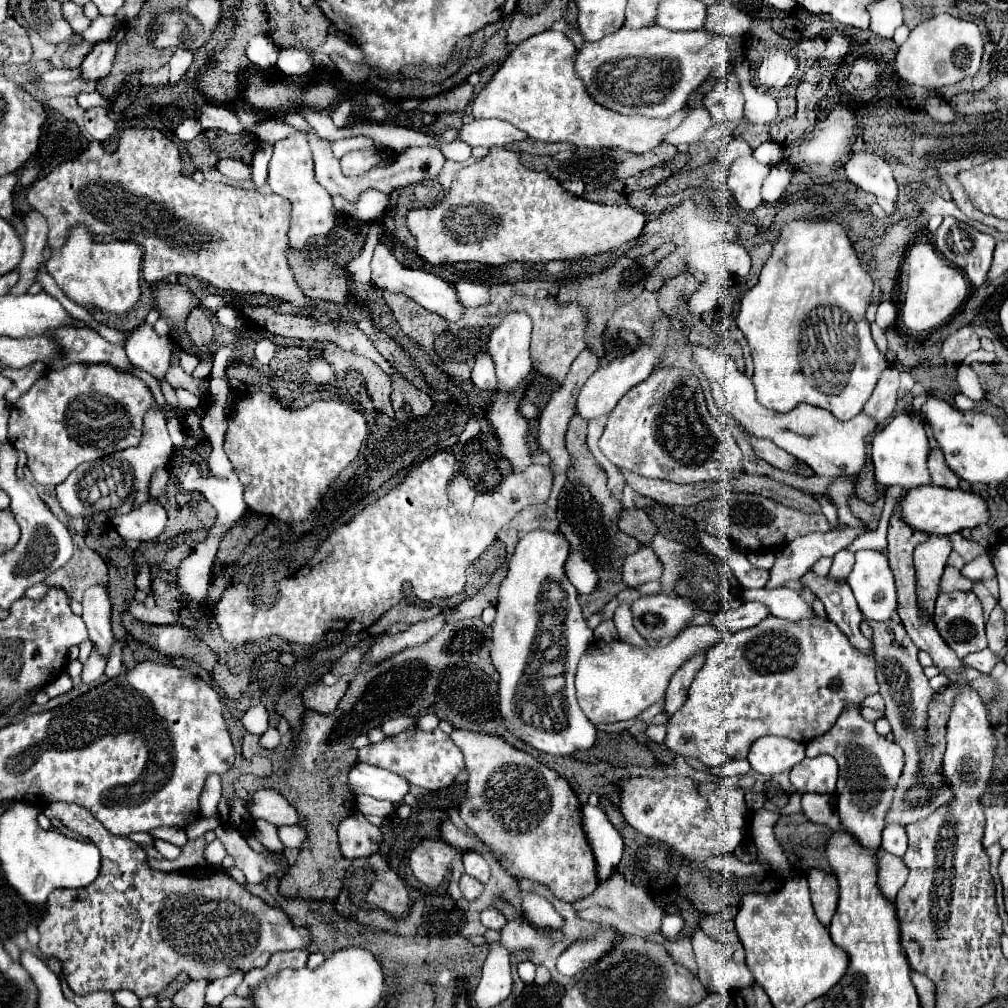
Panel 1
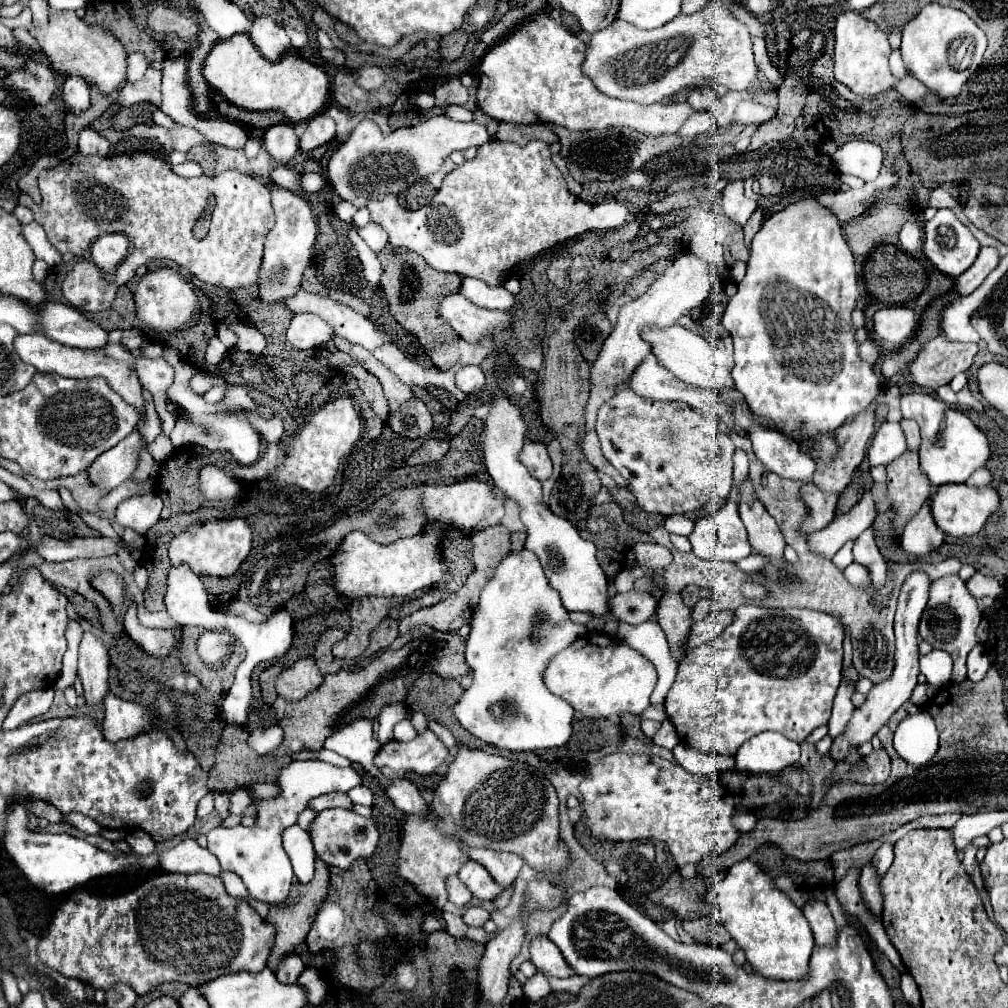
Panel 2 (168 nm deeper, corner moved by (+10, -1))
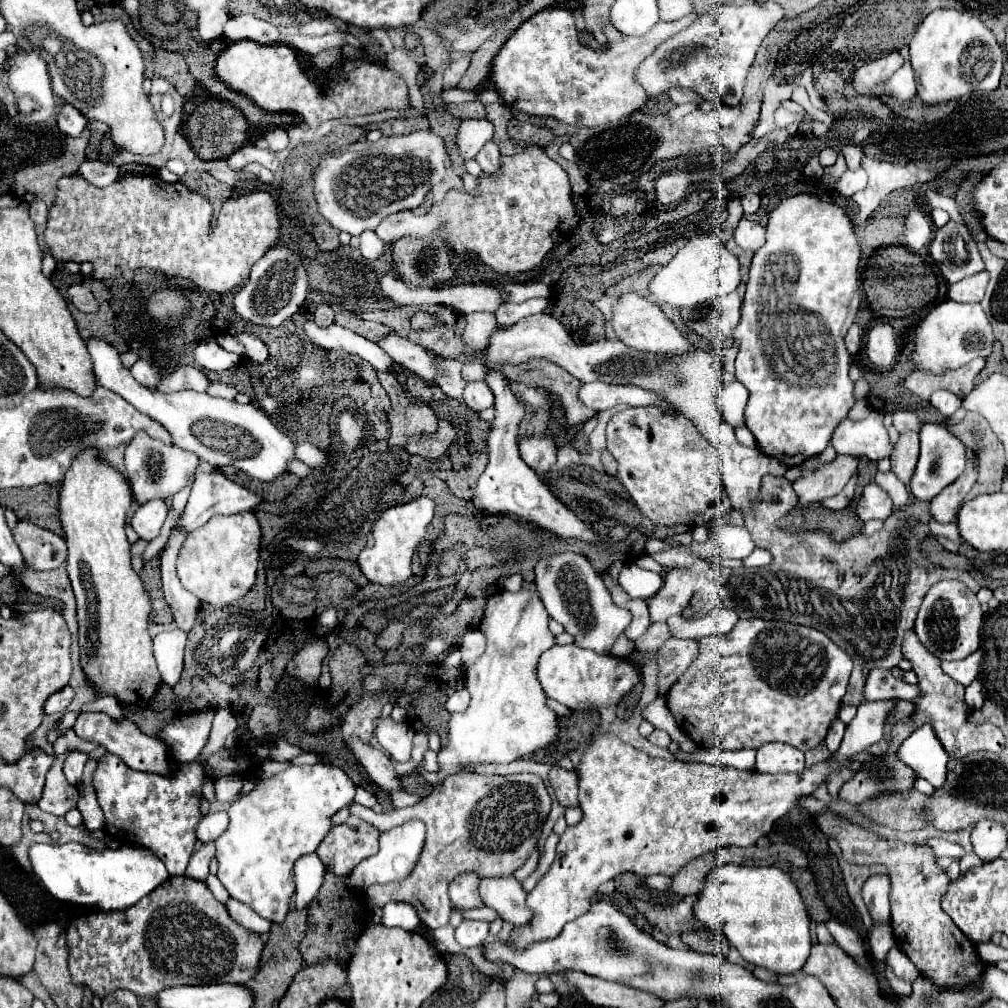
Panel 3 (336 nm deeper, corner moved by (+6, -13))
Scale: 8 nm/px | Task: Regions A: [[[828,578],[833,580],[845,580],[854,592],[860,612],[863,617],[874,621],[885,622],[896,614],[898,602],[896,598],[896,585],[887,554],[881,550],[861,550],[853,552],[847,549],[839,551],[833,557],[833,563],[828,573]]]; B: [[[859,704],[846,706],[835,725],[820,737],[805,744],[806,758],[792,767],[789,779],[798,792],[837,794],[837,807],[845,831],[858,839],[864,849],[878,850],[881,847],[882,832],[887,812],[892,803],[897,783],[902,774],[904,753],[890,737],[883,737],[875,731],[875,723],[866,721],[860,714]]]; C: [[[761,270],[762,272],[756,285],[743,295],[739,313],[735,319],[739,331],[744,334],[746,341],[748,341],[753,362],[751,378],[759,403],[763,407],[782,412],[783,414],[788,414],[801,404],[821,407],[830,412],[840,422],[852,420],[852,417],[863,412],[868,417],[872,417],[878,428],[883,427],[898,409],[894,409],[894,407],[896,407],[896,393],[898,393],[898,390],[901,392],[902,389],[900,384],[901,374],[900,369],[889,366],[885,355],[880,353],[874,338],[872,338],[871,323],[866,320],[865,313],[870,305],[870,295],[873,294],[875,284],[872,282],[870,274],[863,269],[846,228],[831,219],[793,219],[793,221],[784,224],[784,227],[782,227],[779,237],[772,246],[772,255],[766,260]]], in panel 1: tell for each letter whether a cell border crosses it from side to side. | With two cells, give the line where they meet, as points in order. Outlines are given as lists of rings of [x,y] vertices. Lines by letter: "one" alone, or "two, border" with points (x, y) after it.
A: two, border (855, 552), (854, 564), (845, 576), (845, 580)
B: two, border (806, 758), (827, 753), (835, 759), (838, 766), (836, 792)
C: two, border (889, 367), (879, 376), (870, 396), (862, 407), (863, 411)

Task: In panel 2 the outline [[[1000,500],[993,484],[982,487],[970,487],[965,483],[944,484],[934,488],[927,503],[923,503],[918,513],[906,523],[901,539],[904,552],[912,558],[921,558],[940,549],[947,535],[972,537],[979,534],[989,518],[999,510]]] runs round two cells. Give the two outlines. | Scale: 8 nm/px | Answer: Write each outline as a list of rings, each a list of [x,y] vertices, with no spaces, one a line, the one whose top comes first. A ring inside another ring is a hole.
[[[965,483],[944,484],[934,488],[928,498],[934,523],[945,535],[950,537],[972,537],[979,534],[989,518],[999,510],[1000,497],[993,484],[982,487],[970,487]]]
[[[923,503],[903,530],[901,544],[904,552],[912,558],[921,558],[940,549],[945,542],[946,535],[934,523],[929,503]]]

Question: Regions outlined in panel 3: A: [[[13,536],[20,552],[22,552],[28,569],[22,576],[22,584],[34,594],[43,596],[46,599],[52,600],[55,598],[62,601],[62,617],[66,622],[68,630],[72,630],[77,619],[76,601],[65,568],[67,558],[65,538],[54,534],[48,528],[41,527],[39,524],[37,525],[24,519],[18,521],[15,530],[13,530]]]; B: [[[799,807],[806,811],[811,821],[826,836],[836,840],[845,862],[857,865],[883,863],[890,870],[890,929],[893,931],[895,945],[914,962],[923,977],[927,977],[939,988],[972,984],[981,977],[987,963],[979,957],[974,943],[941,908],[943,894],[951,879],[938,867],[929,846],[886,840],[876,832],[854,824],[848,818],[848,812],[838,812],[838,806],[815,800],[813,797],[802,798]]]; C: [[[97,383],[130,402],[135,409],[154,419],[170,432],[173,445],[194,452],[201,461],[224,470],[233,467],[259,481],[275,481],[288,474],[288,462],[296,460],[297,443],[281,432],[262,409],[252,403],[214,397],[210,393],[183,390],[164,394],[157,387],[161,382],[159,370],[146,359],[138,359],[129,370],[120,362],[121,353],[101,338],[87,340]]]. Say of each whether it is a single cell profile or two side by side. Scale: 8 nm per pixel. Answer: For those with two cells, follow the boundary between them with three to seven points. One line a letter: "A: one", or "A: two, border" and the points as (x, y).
A: two, border (64, 565), (62, 564), (50, 570), (28, 570)
B: one
C: two, border (129, 368), (130, 374), (140, 383), (156, 388)

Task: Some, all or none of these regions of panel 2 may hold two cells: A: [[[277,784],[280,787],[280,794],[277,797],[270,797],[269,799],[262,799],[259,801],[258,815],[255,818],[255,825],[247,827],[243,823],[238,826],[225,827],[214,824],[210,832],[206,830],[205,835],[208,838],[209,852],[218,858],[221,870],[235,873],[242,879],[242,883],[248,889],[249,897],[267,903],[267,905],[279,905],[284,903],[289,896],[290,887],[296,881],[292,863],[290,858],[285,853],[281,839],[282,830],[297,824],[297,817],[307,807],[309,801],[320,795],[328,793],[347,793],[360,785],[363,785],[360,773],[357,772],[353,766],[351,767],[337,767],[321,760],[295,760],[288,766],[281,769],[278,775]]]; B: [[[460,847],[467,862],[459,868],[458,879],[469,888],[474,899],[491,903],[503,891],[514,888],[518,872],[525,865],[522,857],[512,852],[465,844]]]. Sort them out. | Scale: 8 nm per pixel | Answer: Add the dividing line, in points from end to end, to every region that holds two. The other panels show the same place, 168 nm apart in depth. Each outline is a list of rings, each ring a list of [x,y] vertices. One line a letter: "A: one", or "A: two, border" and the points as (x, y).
A: one
B: two, border (467, 859), (477, 861), (499, 885), (502, 891)

